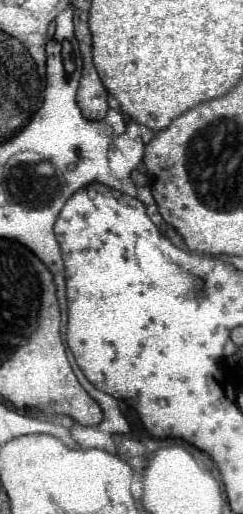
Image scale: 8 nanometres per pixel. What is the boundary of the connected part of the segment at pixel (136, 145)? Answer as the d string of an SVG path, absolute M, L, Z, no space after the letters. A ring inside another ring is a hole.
M126 134L114 136L112 150L110 150L110 174L118 180L130 176L130 172L142 162L144 158L144 142L142 138L130 138Z

